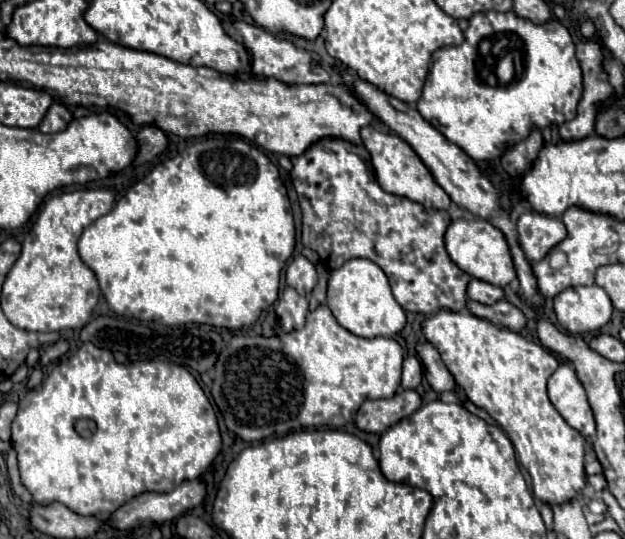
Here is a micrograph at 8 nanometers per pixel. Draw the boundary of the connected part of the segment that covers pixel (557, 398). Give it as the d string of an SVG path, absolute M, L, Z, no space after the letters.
M569 363L559 365L559 369L549 377L547 383L549 399L553 407L563 415L563 419L579 431L583 437L595 435L593 411L587 403L583 385L579 383L573 367Z

